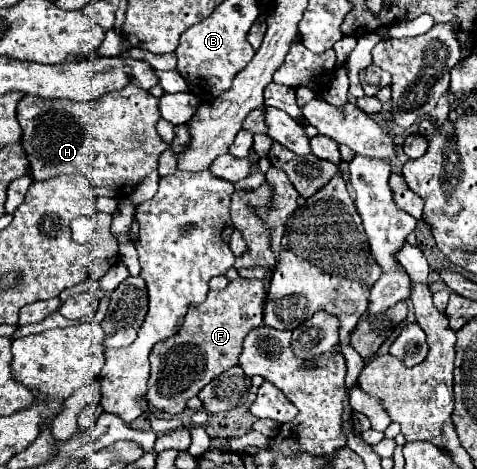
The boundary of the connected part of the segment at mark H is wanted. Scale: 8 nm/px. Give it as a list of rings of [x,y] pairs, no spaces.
[[[126,85],[92,103],[24,95],[18,103],[18,121],[24,131],[22,147],[30,163],[30,175],[44,181],[64,173],[80,173],[88,177],[94,195],[128,197],[136,183],[158,169],[160,153],[170,147],[156,133],[156,123],[162,117],[158,101],[136,85]]]

